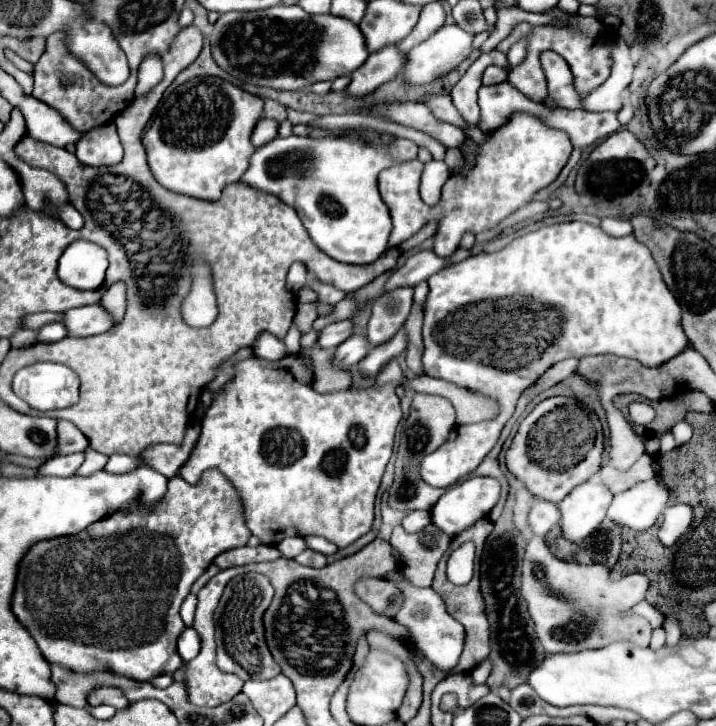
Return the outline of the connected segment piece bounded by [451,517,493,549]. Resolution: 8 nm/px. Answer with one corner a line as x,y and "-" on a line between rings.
485,517
485,519
479,519
477,523
473,523
469,529
465,529
463,533
459,533
453,541
451,541
451,547
459,547
461,543
465,541
473,541
473,543
481,543
481,549
483,549
483,543
485,539
489,537
489,533
493,531
493,523

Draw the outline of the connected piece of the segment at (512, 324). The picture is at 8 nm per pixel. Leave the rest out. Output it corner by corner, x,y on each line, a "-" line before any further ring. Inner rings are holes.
583,221
541,227
513,239
501,251
479,253
461,263
447,265
429,277
429,295
423,313
425,375
475,389
501,403
501,413
495,419
455,427
449,441
421,461
419,475
431,487
449,487
475,471
495,447
501,429
515,411
519,395
557,361
613,353
637,359
647,367
659,367
689,345
681,327
679,303
667,289
649,249
633,235
611,237
601,227

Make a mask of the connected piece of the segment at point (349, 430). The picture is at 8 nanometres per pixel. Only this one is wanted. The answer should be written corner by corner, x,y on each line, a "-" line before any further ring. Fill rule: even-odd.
287,355
279,361
265,361
259,357
249,357
241,363
237,363
237,375
235,379
223,387
223,393
217,395
217,399
213,401
213,405
209,407
209,411
205,413
203,421
201,421
201,437
197,447
193,449
189,461
179,469
179,475
195,485
203,471
207,469
217,469
221,471
229,483
237,489
241,503
243,503
243,517
245,517
245,525
249,527
249,531
259,537
261,545
279,545
285,537
307,537
307,535
319,535
325,537
327,541
335,543
337,547
347,547
353,541
357,541
361,535
371,531
373,525
373,509
375,509
375,495
383,477
383,471
389,463
391,457
391,443
395,437
395,429
401,421
401,407
399,407
399,397
395,395
395,385
383,385
383,387
367,387
367,389
347,389
347,391
339,391
339,393
327,393
321,395
317,391
313,391
313,369
309,365
305,365
305,361
301,361
299,355

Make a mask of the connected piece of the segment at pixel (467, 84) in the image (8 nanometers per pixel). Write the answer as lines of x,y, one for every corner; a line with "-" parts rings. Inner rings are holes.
491,51
481,55
469,69
467,73
461,77
461,81
451,89
451,99
453,105
459,109
459,113
465,117
465,121
471,127
479,127
481,125
481,115
479,115
479,105
477,105
477,91
481,87
481,75
485,71
485,67
489,65
497,65
503,67
507,73
511,71
507,55
501,51

